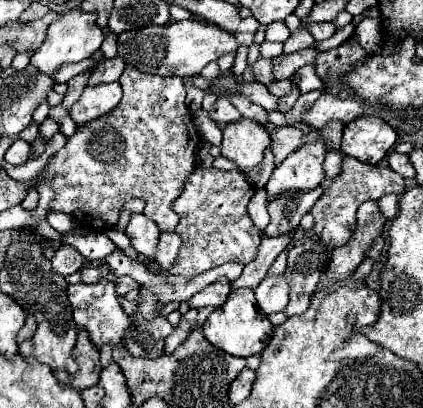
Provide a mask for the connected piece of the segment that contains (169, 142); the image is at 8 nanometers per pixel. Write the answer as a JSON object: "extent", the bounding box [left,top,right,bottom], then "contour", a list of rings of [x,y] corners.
{"extent":[44,67,200,231],"contour":[[[126,67],[122,77],[122,101],[112,115],[104,115],[104,119],[96,119],[96,123],[88,123],[88,127],[78,127],[76,135],[66,141],[66,145],[50,157],[44,173],[50,177],[52,187],[56,189],[56,197],[50,203],[50,209],[64,211],[74,215],[82,225],[92,227],[96,231],[106,231],[118,225],[120,209],[126,201],[140,197],[146,201],[144,215],[152,219],[160,231],[176,231],[178,215],[172,209],[172,203],[180,197],[186,179],[196,169],[196,147],[200,137],[194,129],[192,113],[186,107],[186,87],[180,77],[160,77],[142,73],[136,67]]]}

